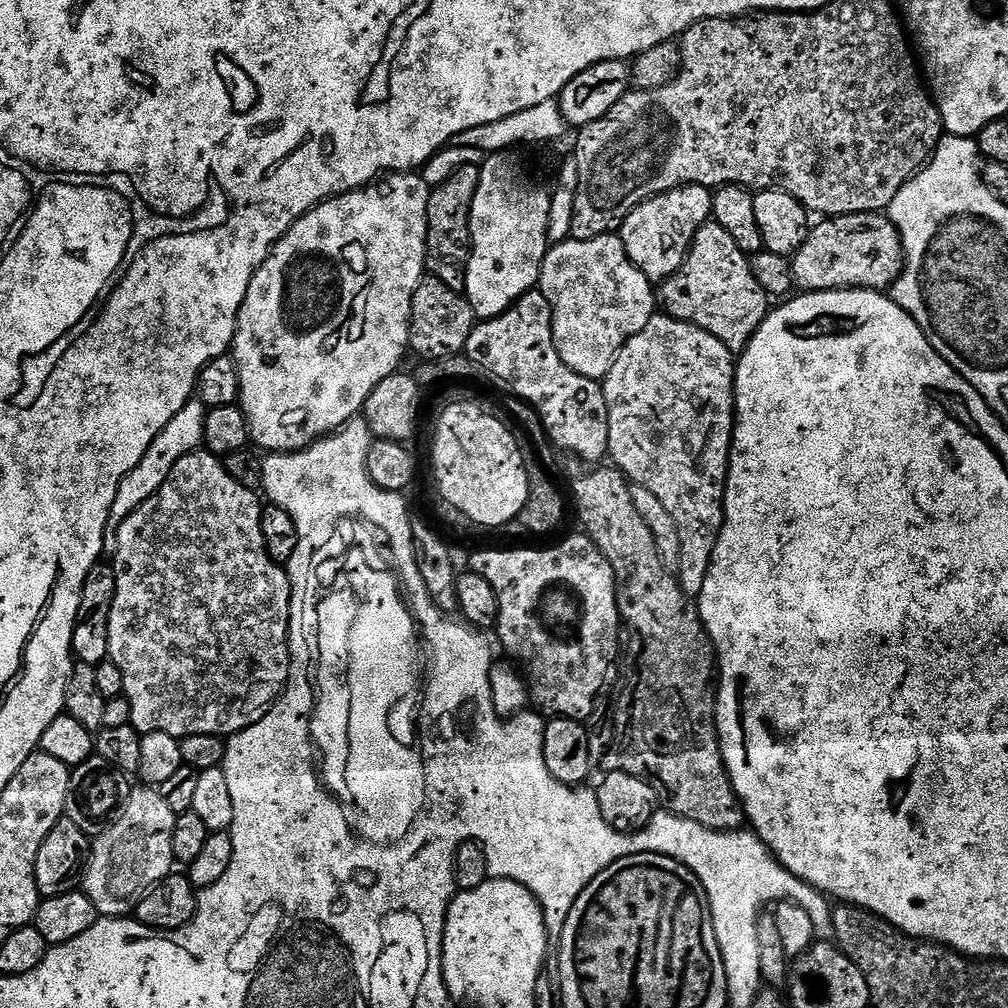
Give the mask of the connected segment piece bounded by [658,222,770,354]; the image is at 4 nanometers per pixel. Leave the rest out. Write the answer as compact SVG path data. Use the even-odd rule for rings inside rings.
M709 222L698 230L684 265L669 280L659 285L658 308L665 316L673 316L675 320L693 324L714 334L714 338L722 341L734 354L739 354L748 345L760 323L768 317L770 297L762 290L762 286L758 286L758 278L754 278L749 257L740 249L738 242L734 242L734 238L730 238L722 226Z

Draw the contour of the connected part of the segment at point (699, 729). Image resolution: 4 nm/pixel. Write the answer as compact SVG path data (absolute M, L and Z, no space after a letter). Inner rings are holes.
M573 463L573 468L569 470L568 476L572 479L572 496L576 499L576 512L580 515L580 520L584 523L584 528L588 531L588 536L595 549L601 556L607 558L610 566L614 570L616 579L616 601L620 607L620 614L625 625L628 624L636 631L636 636L640 639L640 665L636 668L636 693L632 696L632 741L625 748L617 747L609 751L606 757L608 772L625 772L639 780L647 780L656 790L659 803L667 811L675 816L685 816L687 820L693 820L706 828L715 828L717 832L736 830L742 824L742 812L738 807L735 792L732 784L728 781L728 771L724 768L724 759L720 757L720 738L716 735L716 694L714 691L714 649L709 641L707 632L704 631L704 623L700 620L700 613L695 607L690 605L689 597L681 591L677 577L673 573L664 569L664 563L660 561L660 556L656 553L656 543L648 527L642 522L642 516L638 514L638 508L634 506L634 500L630 498L630 481L623 472L611 470L612 472L599 472L601 469L596 466L585 466L583 463Z

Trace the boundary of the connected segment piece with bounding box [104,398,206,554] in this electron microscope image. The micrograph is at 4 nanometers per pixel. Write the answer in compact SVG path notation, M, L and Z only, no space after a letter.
M195 398L189 400L186 406L182 406L182 410L178 410L178 414L174 414L174 418L170 418L170 422L158 434L158 438L154 438L154 442L150 442L142 462L138 462L138 466L134 466L134 470L130 470L130 474L126 474L126 478L118 486L118 494L114 498L114 506L110 510L108 529L104 535L105 553L115 553L116 532L126 517L134 510L138 510L138 506L145 504L163 486L166 478L170 478L174 466L183 456L190 455L191 452L197 451L203 445L205 415L206 409L200 400Z

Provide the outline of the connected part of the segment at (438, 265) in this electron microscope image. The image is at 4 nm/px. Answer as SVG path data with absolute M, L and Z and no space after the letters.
M462 166L446 178L446 182L435 185L428 194L428 259L427 271L431 279L441 280L450 290L464 292L464 275L468 272L468 257L472 250L472 235L470 234L470 214L474 206L474 194L478 190L480 169L477 166Z

